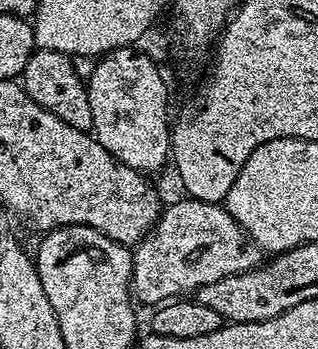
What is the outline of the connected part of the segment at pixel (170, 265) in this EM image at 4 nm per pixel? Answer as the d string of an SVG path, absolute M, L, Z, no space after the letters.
M181 197L178 203L164 208L157 224L149 230L148 235L132 248L133 253L133 281L131 290L134 300L138 304L153 303L164 305L178 297L195 293L200 287L211 285L215 281L223 281L223 277L238 275L244 271L254 271L262 266L263 252L257 243L231 217L219 203L208 203L198 199Z

